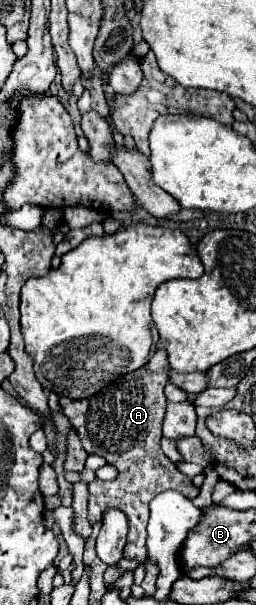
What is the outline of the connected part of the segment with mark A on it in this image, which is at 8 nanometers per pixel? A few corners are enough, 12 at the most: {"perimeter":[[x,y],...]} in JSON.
{"perimeter":[[165,350],[61,412],[87,454],[91,524],[129,520],[125,558],[147,558],[149,502],[199,488],[161,452]]}

